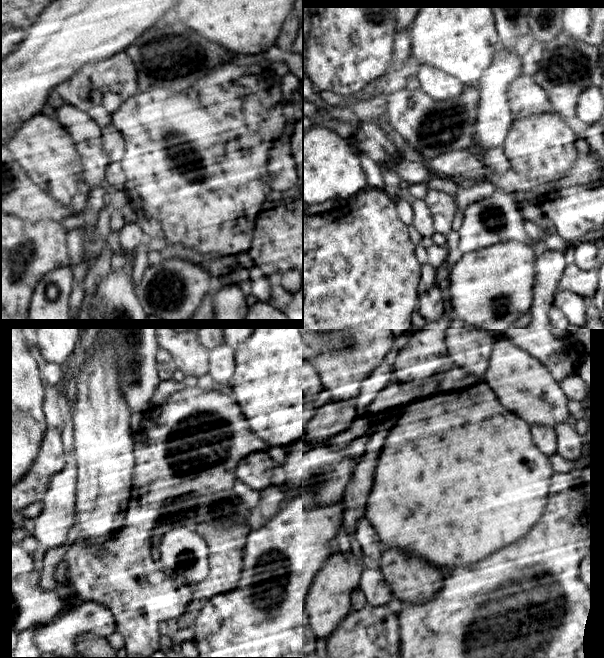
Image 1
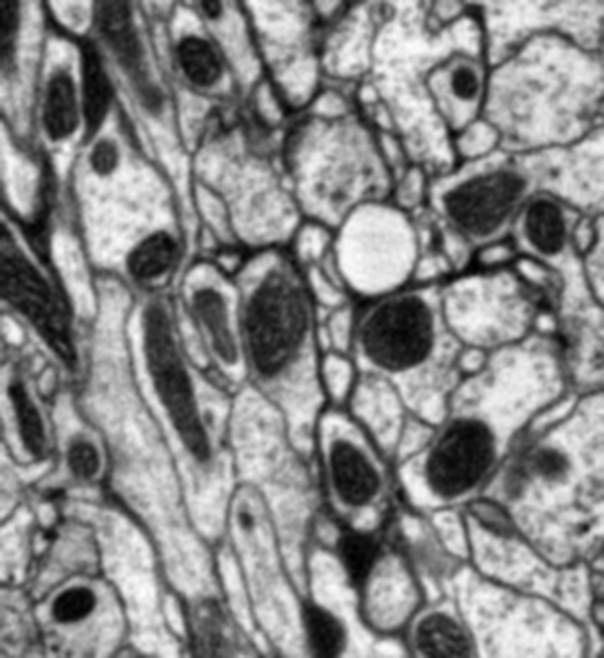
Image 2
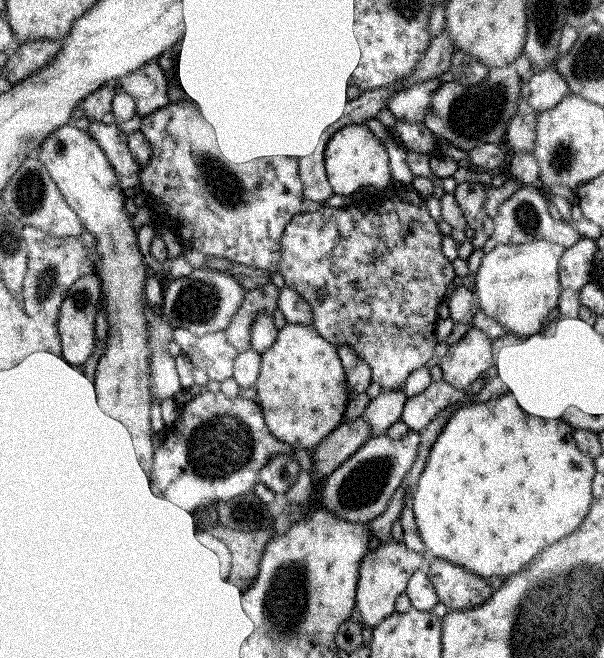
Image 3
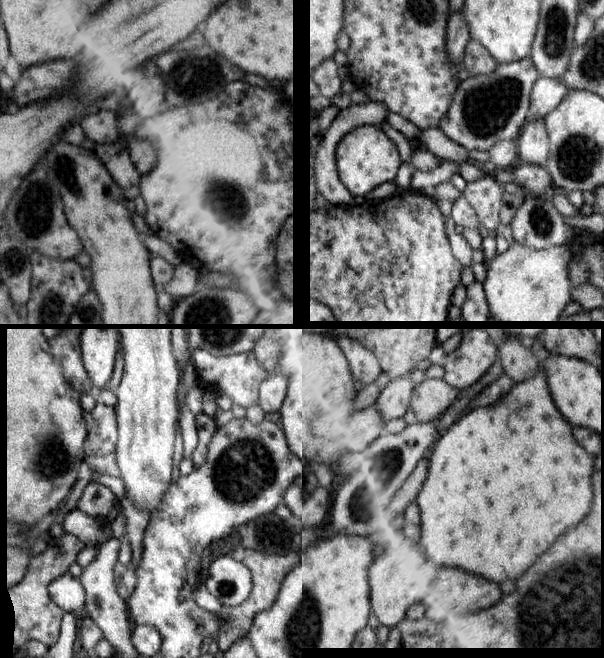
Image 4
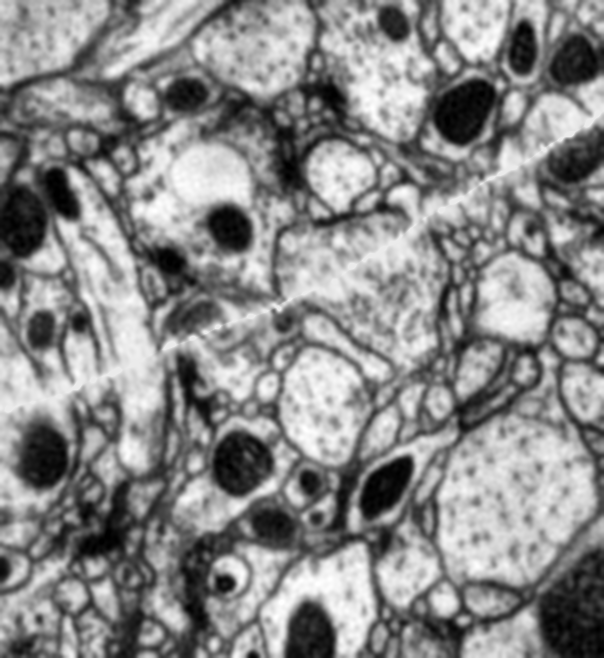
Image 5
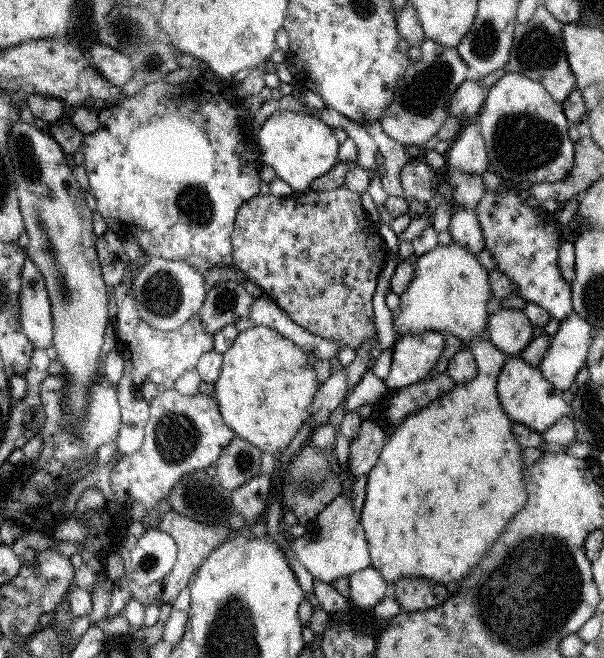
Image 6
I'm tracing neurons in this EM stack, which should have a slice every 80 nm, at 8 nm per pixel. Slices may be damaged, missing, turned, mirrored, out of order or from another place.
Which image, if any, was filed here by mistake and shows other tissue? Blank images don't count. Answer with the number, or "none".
2

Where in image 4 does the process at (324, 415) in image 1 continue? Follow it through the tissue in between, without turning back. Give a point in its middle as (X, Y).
(393, 401)

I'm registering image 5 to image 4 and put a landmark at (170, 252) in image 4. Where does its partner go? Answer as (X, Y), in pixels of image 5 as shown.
(157, 259)

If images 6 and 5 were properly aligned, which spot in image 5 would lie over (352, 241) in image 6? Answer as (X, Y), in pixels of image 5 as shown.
(409, 256)

